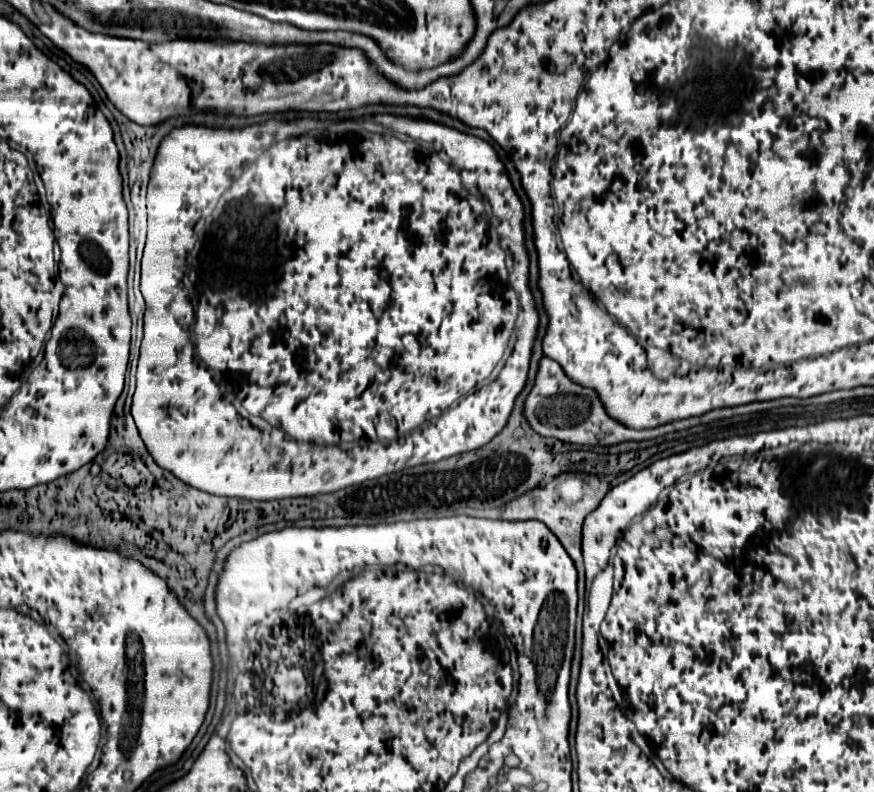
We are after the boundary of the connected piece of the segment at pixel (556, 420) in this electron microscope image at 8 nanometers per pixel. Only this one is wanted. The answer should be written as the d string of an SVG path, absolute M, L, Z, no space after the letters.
M549 358L539 360L535 384L523 404L523 416L539 436L555 438L565 444L585 444L585 446L613 446L627 440L651 440L681 430L681 422L669 422L651 430L623 428L603 412L599 396L591 388L579 388L579 384L573 384L565 376L561 366Z

